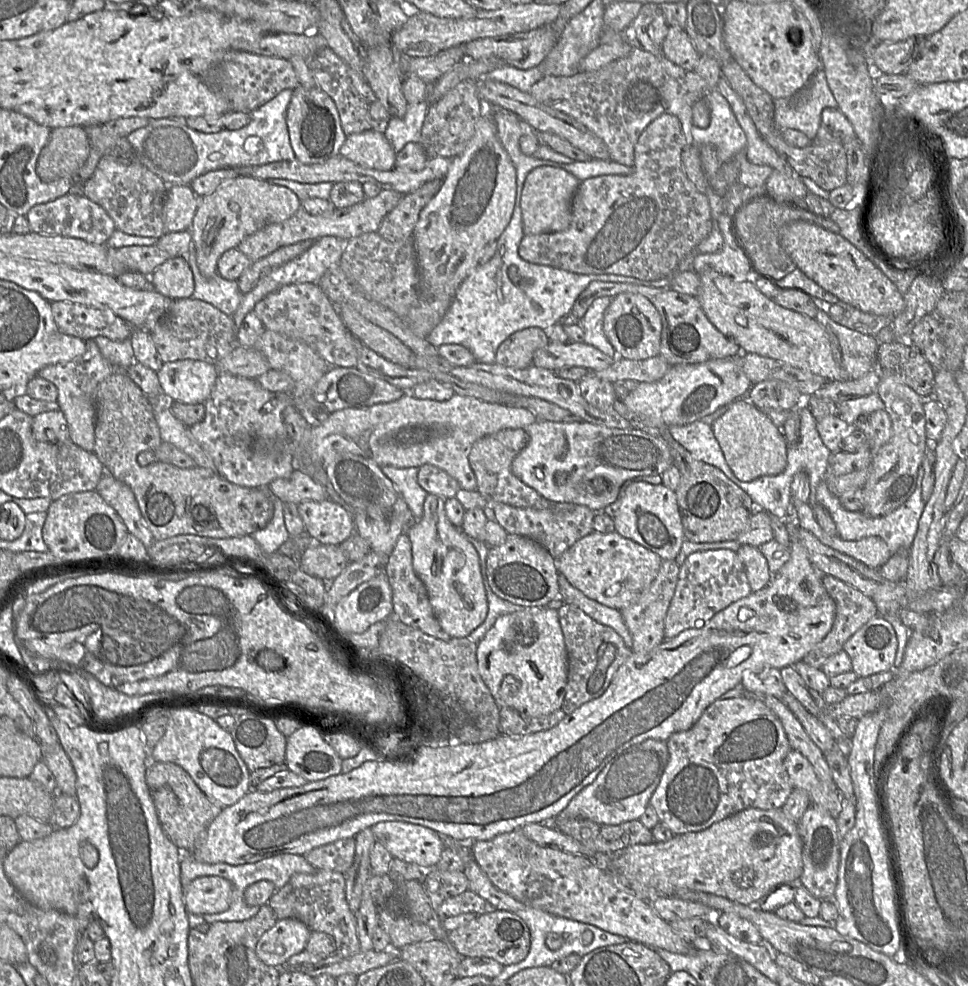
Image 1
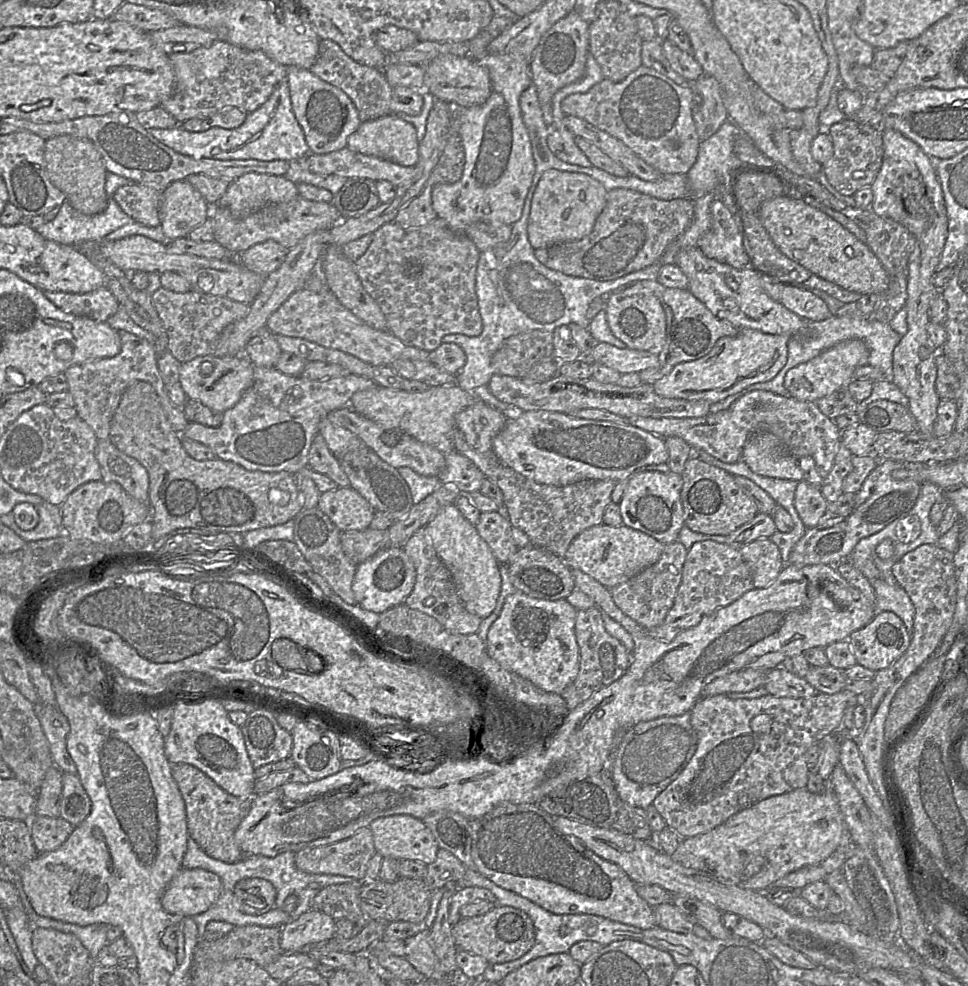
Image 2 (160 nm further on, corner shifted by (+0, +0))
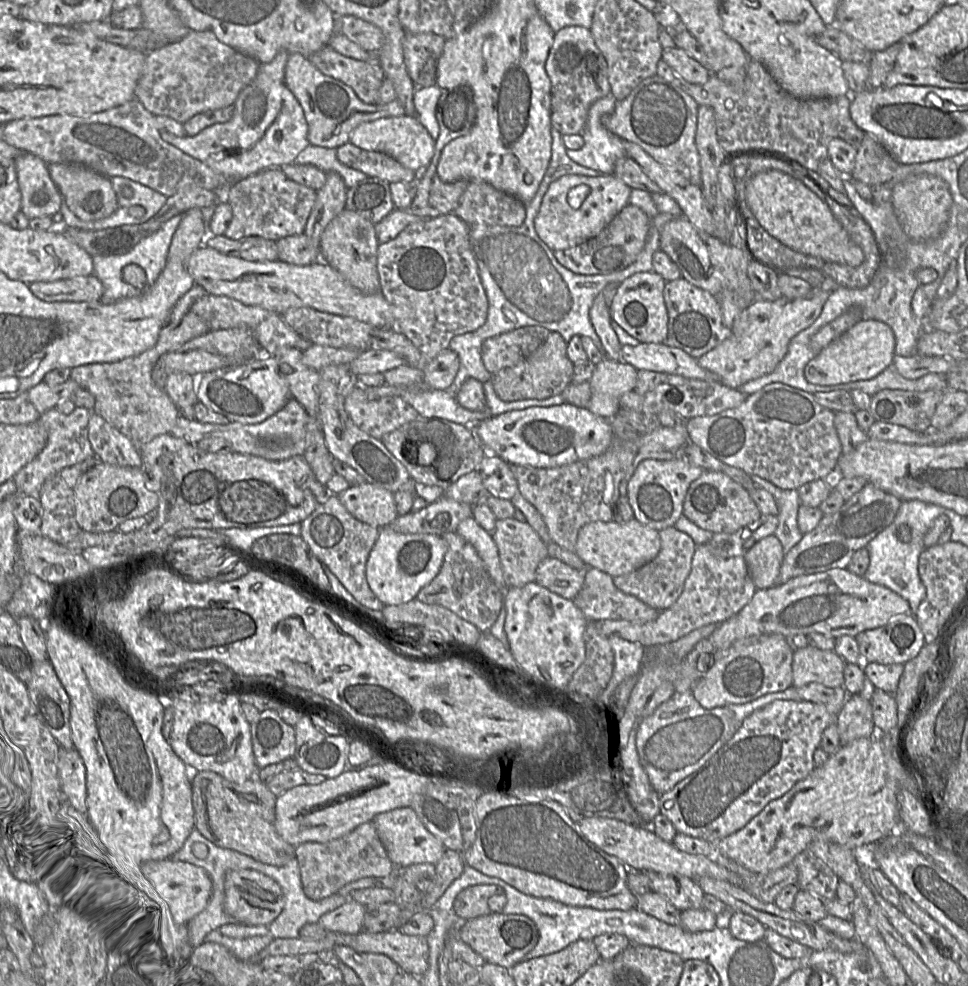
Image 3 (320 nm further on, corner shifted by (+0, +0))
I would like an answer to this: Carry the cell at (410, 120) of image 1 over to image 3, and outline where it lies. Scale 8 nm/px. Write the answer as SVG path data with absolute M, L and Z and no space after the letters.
M433 84L431 86L417 88L413 95L415 117L427 129L434 140L439 135L436 105L440 94L441 88L437 84Z

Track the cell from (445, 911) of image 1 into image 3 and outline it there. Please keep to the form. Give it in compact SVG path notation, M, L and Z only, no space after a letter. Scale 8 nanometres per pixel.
M492 884L469 886L455 897L453 911L462 921L487 915L491 913L488 899L502 893L503 890L500 887Z

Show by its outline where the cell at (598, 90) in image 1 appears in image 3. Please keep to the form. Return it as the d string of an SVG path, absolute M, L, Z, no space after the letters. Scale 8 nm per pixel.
M655 75L641 81L625 99L618 101L605 117L604 126L623 141L637 144L656 162L701 187L699 154L695 144L698 107L681 88Z

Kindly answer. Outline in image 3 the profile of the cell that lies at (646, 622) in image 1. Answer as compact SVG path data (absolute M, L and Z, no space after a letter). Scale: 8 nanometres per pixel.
M670 526L659 531L661 548L657 556L638 569L613 577L614 585L622 592L635 596L659 611L668 609L683 591L697 545L686 533Z

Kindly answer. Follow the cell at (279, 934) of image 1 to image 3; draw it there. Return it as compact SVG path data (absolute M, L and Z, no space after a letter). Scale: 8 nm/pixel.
M348 899L344 905L322 915L318 924L329 931L356 934L363 930L365 912L365 906Z

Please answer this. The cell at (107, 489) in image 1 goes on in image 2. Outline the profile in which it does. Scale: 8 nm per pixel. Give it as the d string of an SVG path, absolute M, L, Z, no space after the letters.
M109 439L97 440L95 457L103 482L116 482L133 498L149 503L149 477L139 461L121 452Z

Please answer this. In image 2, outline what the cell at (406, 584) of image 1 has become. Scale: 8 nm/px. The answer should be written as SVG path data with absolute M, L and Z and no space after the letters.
M425 526L419 528L410 537L402 545L402 549L409 556L415 568L414 587L403 603L411 609L435 618L451 633L459 635L477 633L483 619L469 613L464 607L452 574L438 557L430 537L426 534Z

